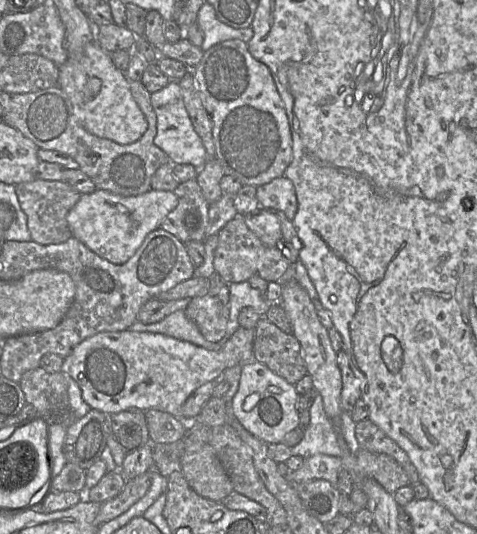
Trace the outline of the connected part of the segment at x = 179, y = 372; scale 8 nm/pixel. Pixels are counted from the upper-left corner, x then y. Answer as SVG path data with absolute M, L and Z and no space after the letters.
M239 327L231 337L222 345L219 350L207 350L198 345L190 343L188 341L179 340L164 334L160 333L152 333L152 332L135 332L129 330L123 331L105 331L97 333L79 343L68 355L64 358L62 364L62 372L64 374L70 375L79 385L83 399L87 404L93 409L100 410L107 414L115 414L120 411L128 410L128 409L140 409L146 411L148 409L156 409L159 411L167 412L172 414L177 418L181 418L181 410L182 406L187 400L187 398L201 385L214 381L216 379L221 379L222 373L227 368L233 367L237 364L244 365L249 361L256 361L253 358L253 344L255 339L255 329L247 329L243 327Z

